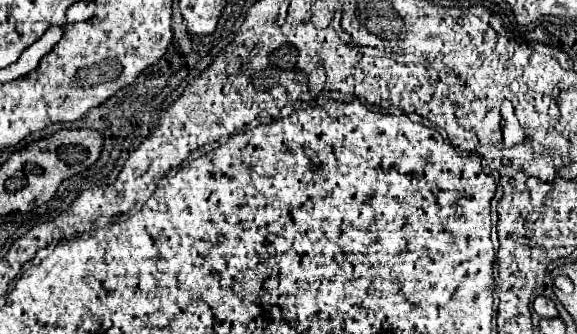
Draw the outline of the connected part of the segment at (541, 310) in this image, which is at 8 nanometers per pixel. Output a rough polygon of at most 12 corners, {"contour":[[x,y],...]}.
{"contour":[[546,296],[534,300],[534,310],[540,318],[556,318],[554,302]]}

